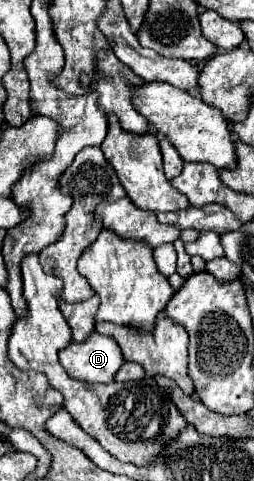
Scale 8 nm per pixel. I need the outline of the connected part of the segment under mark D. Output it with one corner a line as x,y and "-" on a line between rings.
93,333
85,343
71,343
59,351
65,371
85,383
111,383
113,375
125,363
113,337

